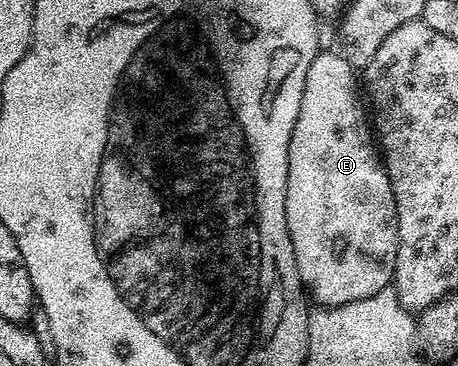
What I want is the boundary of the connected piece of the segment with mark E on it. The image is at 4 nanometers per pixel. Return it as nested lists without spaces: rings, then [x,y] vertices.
[[[340,51],[317,52],[314,63],[310,63],[310,71],[306,71],[302,107],[290,135],[286,227],[290,231],[290,243],[294,243],[300,284],[317,306],[354,303],[358,299],[378,295],[378,291],[393,284],[398,259],[394,191],[374,140],[374,129],[362,100],[357,70]]]

